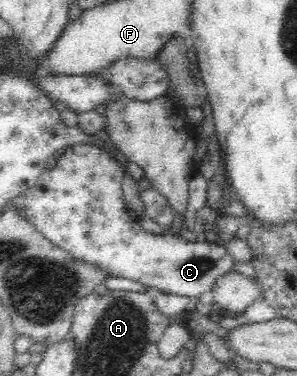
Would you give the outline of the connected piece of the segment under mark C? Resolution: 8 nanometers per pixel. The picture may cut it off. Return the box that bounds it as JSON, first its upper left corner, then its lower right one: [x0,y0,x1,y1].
[23,143,235,314]

